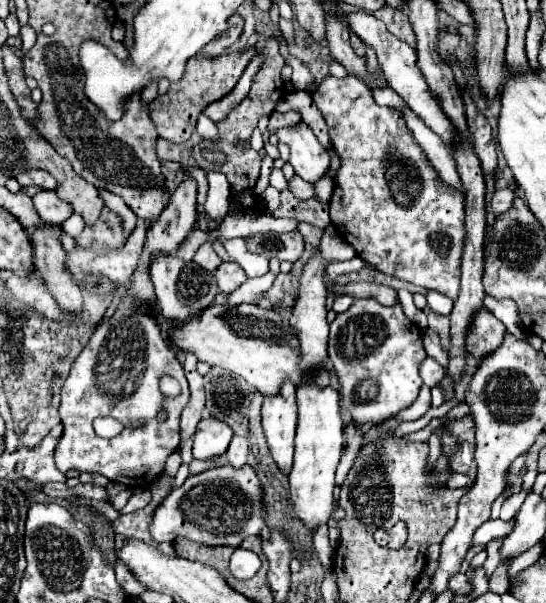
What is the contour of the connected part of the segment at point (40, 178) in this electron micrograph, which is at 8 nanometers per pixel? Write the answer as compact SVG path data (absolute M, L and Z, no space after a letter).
M27 171L23 175L17 177L21 187L29 187L29 185L37 185L41 189L55 189L55 179L51 173L47 171Z

